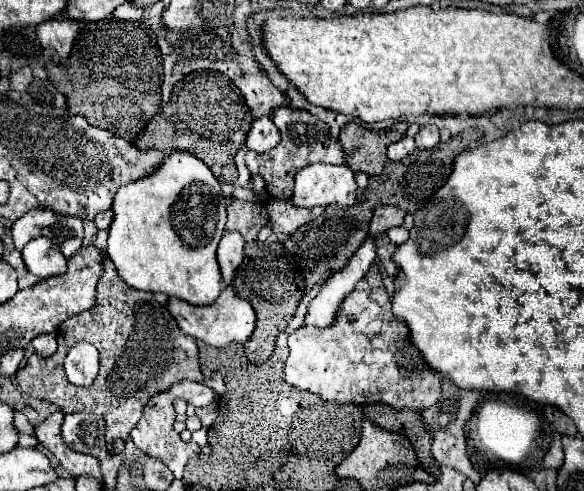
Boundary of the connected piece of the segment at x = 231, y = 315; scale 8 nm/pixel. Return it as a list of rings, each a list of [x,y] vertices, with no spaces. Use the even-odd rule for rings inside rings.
[[[225,287],[221,291],[219,299],[207,307],[197,307],[197,305],[191,305],[183,299],[171,297],[169,299],[169,311],[175,317],[175,321],[183,333],[187,333],[187,335],[211,345],[211,347],[227,347],[231,343],[245,343],[253,335],[255,321],[257,321],[251,303],[241,299],[233,287]]]

